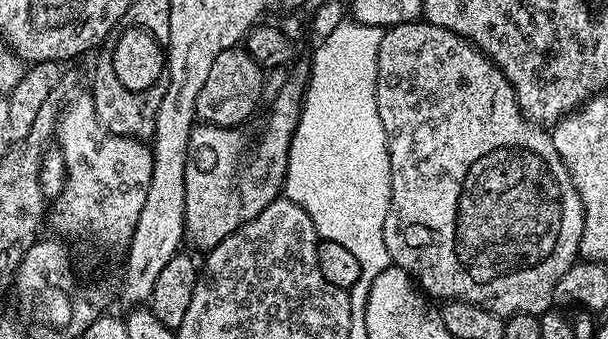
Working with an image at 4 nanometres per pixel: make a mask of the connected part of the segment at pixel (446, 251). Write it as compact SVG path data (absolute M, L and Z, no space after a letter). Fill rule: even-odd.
M419 20L411 21L405 25L393 25L387 30L382 39L382 47L378 51L378 83L376 84L376 102L378 103L378 115L382 119L382 127L388 136L388 154L390 155L390 175L392 176L392 206L386 217L384 224L384 238L386 239L386 251L392 256L392 265L397 269L405 269L408 276L413 282L429 298L444 297L445 302L465 301L466 303L474 303L478 307L482 307L491 313L497 313L499 317L513 317L519 313L535 313L537 315L547 313L553 308L556 288L558 287L558 279L562 279L562 275L566 275L566 271L570 271L570 267L577 264L580 257L580 244L584 238L584 207L582 199L578 195L578 191L574 187L574 183L570 179L570 171L566 167L566 163L562 163L562 155L558 155L558 151L554 147L552 138L547 128L535 125L532 121L525 117L520 109L518 99L514 95L514 87L510 87L510 83L506 79L506 75L502 75L502 71L495 65L482 50L471 45L464 37L460 37L457 33L449 29L443 29L437 25L430 24L429 21Z

